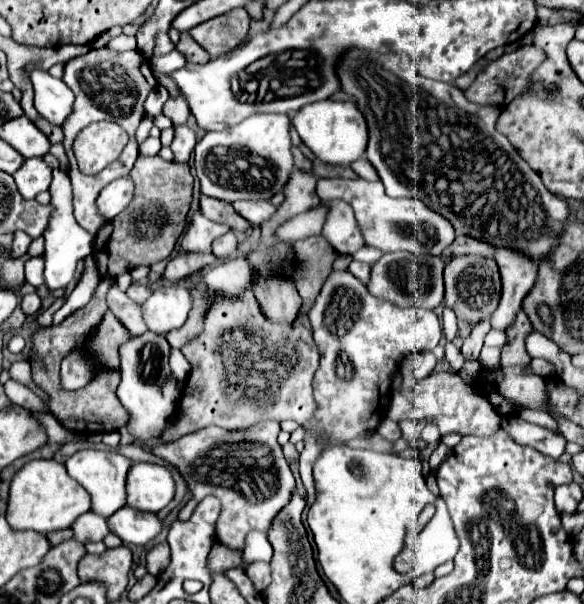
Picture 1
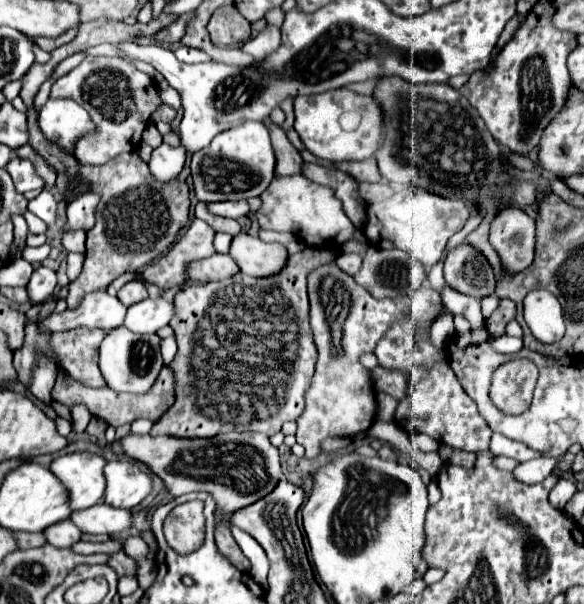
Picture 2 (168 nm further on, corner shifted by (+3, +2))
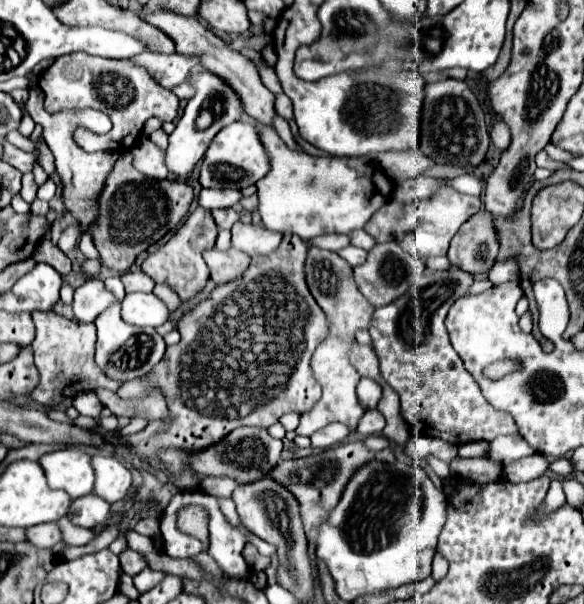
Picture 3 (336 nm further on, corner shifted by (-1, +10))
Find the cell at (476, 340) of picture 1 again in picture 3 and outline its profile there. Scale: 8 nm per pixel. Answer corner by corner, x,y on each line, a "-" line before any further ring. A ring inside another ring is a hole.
514,260
510,262
496,262
494,268
488,274
492,286
500,286
506,282
514,282
518,280
518,266
514,266

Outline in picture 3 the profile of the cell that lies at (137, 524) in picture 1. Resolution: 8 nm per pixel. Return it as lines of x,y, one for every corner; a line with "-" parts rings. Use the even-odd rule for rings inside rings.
96,494
82,496
72,502
70,506
70,522
82,528
94,528
102,524
110,516
110,504

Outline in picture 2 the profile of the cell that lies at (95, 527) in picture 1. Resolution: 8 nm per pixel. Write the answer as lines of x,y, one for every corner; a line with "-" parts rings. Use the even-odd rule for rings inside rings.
70,520
56,522
54,526
46,528
42,534
46,538
46,544
58,546
58,548
70,548
70,544
78,542
80,536
82,536
82,532

